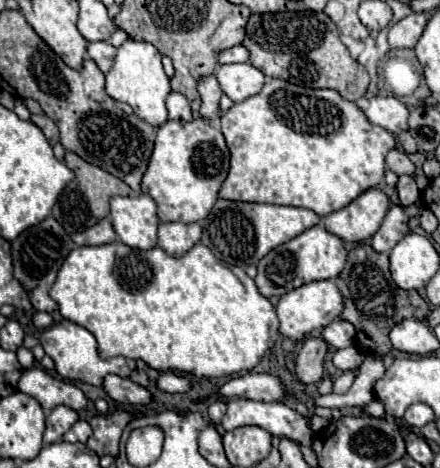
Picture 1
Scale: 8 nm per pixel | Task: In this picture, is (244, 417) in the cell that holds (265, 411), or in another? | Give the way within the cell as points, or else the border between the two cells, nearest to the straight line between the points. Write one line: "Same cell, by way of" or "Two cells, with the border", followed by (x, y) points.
Same cell, by way of (254, 413)

